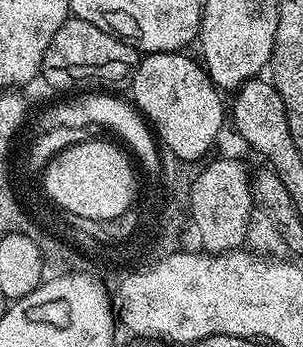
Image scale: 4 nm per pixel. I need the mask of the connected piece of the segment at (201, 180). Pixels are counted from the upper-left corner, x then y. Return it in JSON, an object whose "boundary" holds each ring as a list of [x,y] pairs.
{"boundary":[[[223,157],[220,161],[208,160],[203,170],[194,174],[198,185],[194,192],[195,220],[202,230],[203,240],[211,249],[222,249],[224,246],[235,245],[236,241],[249,231],[253,208],[251,202],[252,174],[239,161],[231,157]]]}

